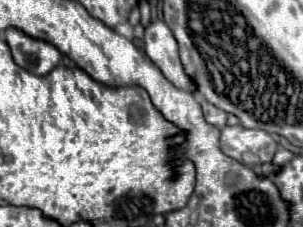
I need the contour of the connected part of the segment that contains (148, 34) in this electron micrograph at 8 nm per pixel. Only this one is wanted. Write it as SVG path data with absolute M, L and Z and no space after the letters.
M151 21L145 27L145 55L161 69L161 73L179 89L191 89L195 91L193 83L189 83L189 77L185 75L179 55L177 55L177 41L173 39L171 29L163 21Z

